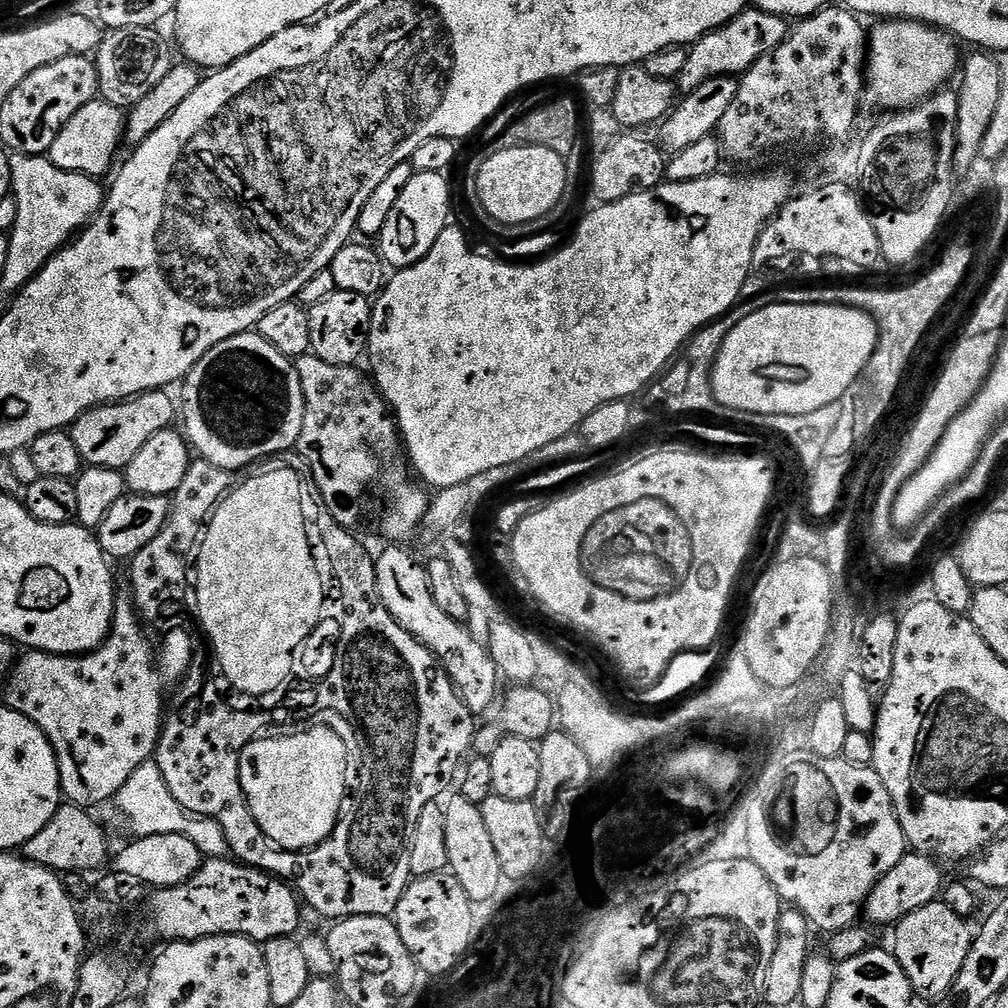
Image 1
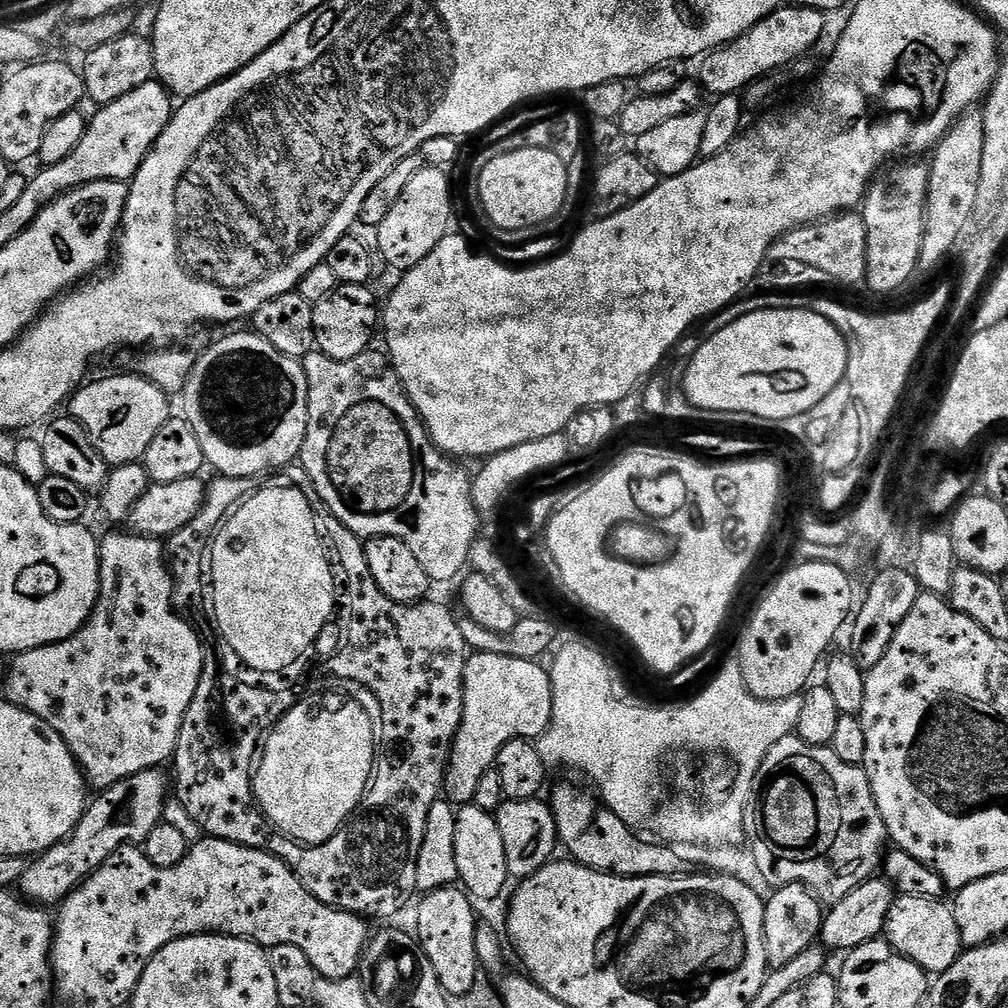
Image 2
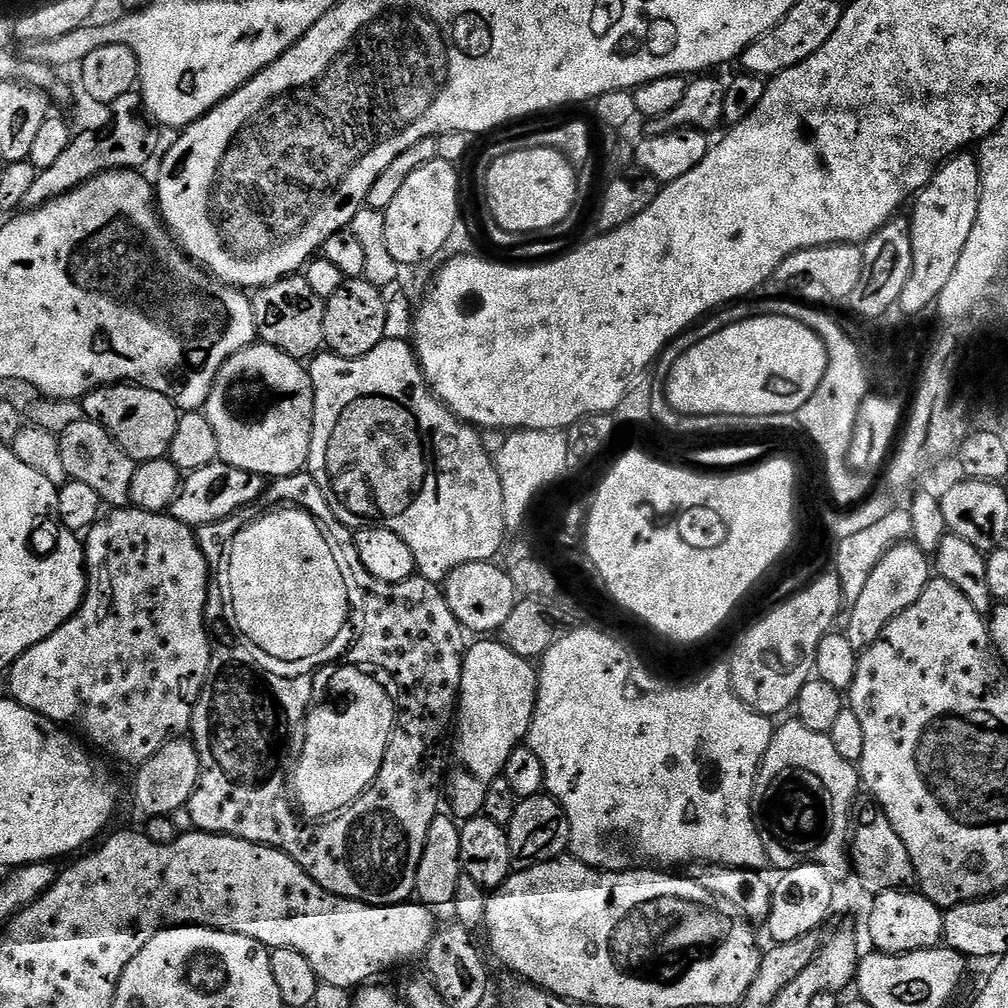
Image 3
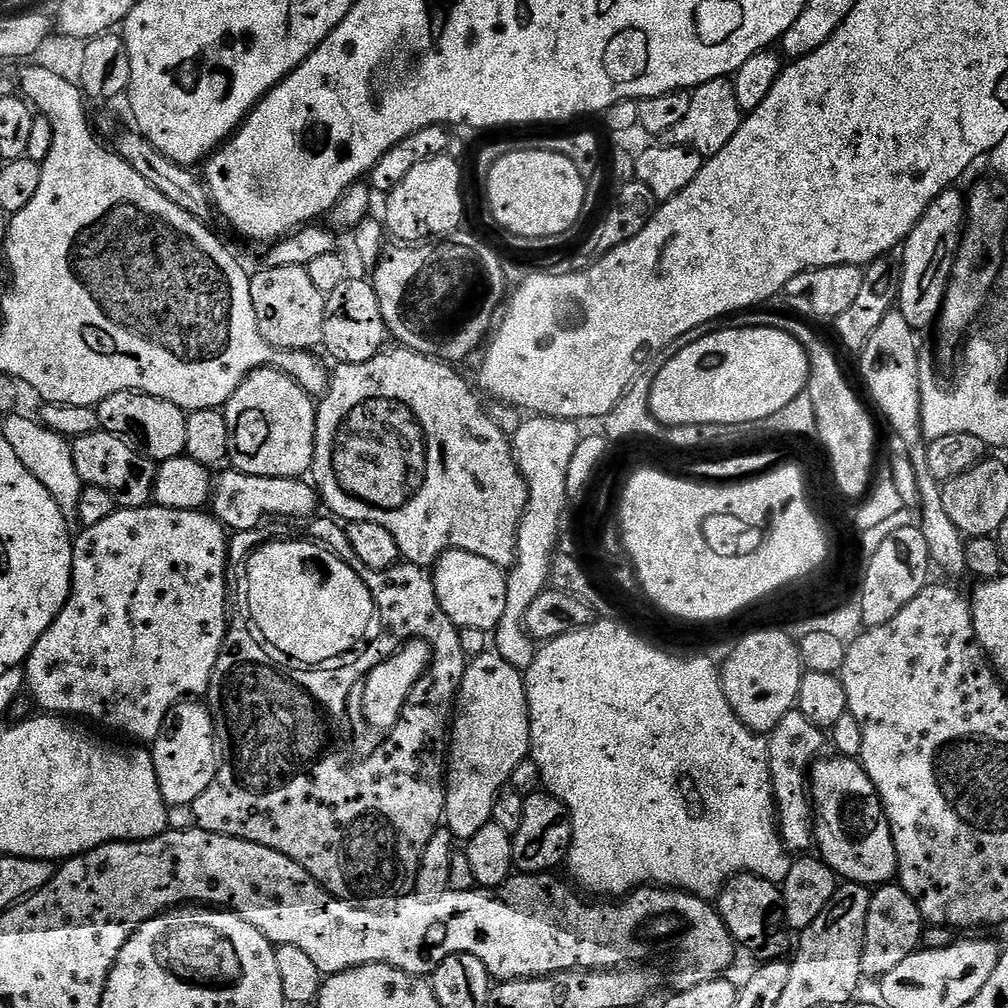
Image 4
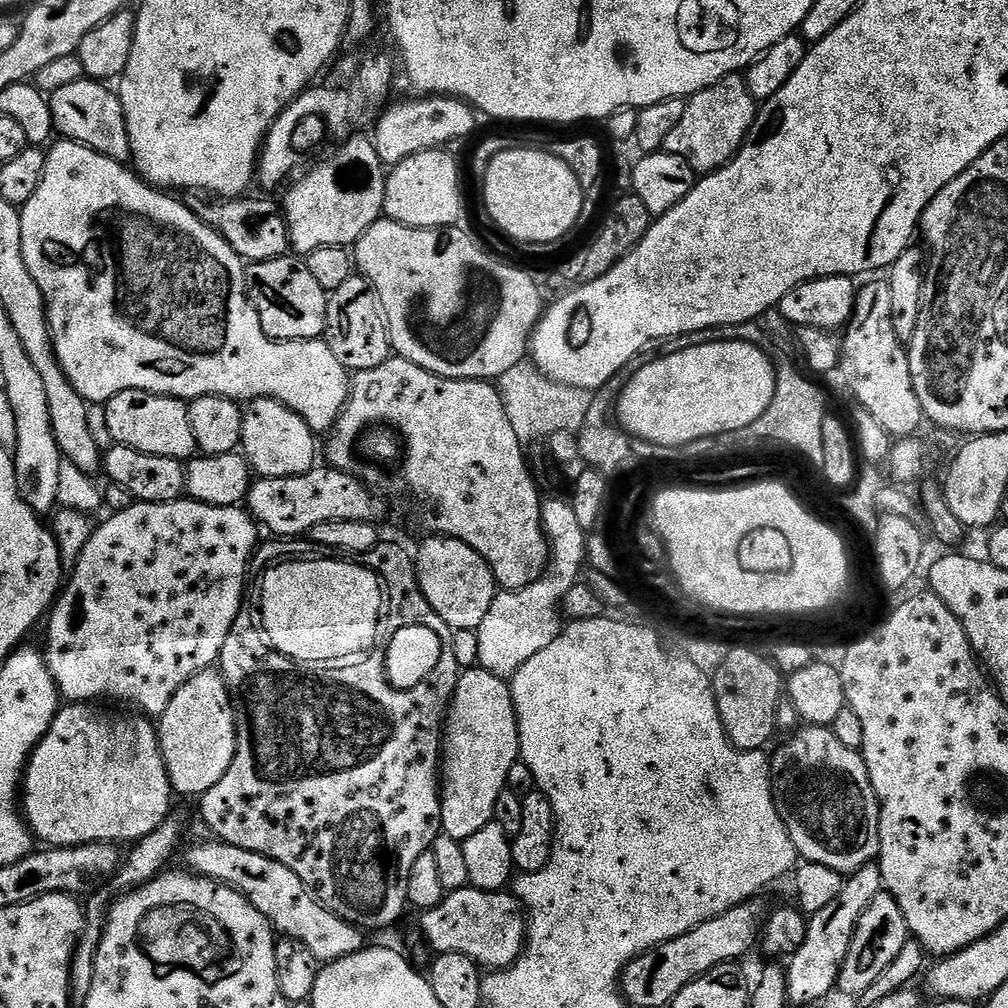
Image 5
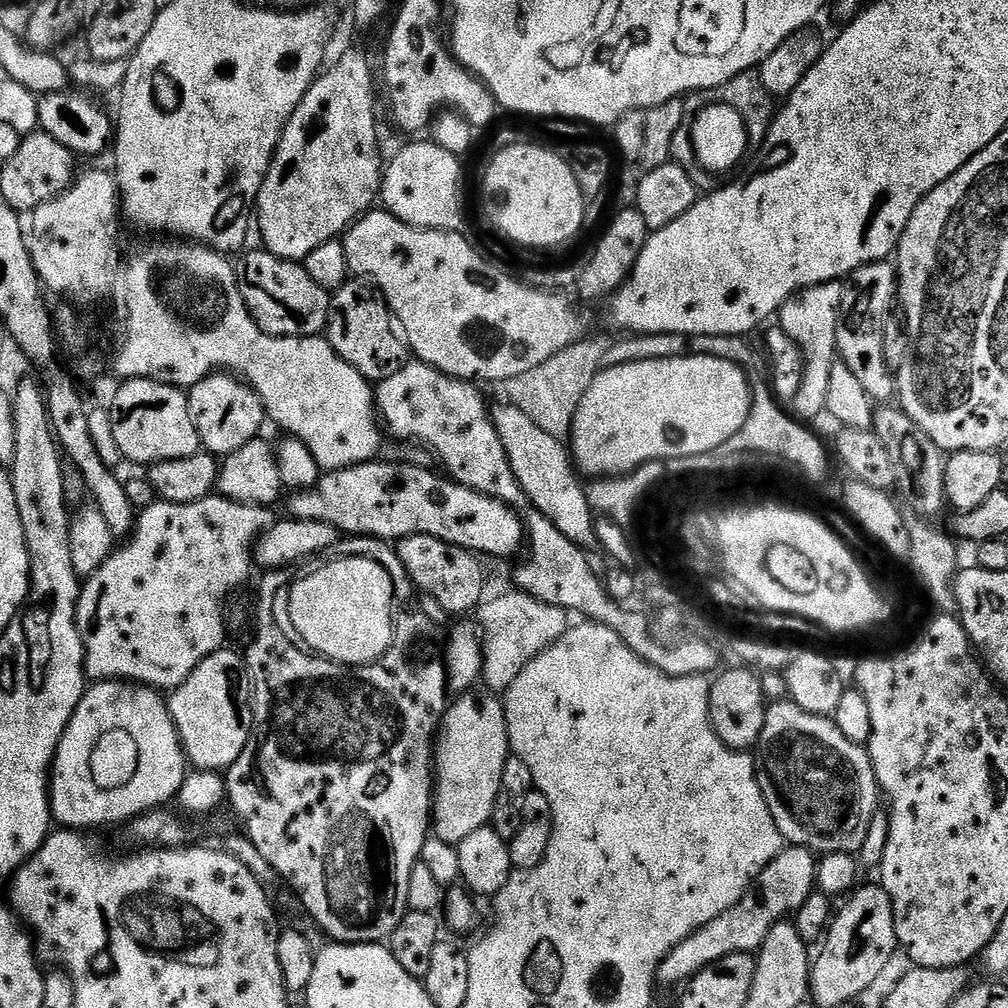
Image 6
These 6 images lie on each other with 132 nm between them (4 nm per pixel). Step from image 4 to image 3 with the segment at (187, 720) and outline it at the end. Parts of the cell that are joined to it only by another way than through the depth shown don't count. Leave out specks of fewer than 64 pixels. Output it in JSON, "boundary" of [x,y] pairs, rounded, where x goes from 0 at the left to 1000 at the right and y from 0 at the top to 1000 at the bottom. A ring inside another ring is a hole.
{"boundary":[[[172,732],[146,756],[138,759],[135,775],[131,778],[131,802],[142,812],[167,812],[186,799],[198,771],[198,753],[194,740],[187,732]]]}

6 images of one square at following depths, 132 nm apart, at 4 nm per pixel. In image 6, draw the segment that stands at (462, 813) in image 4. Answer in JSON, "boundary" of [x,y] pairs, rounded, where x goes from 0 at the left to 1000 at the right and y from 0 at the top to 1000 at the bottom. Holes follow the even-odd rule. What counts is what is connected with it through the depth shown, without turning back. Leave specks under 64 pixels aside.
{"boundary":[[[483,685],[453,689],[440,707],[431,739],[431,827],[438,835],[454,838],[470,823],[485,820],[490,796],[499,783],[498,760],[506,749],[500,695]]]}

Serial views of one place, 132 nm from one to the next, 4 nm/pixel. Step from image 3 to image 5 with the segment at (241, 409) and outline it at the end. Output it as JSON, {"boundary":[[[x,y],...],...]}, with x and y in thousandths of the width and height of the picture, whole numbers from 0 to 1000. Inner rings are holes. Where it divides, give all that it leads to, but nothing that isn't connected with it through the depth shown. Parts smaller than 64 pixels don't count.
{"boundary":[[[252,397],[241,406],[242,418],[238,432],[238,444],[247,464],[258,474],[284,474],[302,472],[310,467],[313,456],[314,430],[309,423],[275,397]]]}

